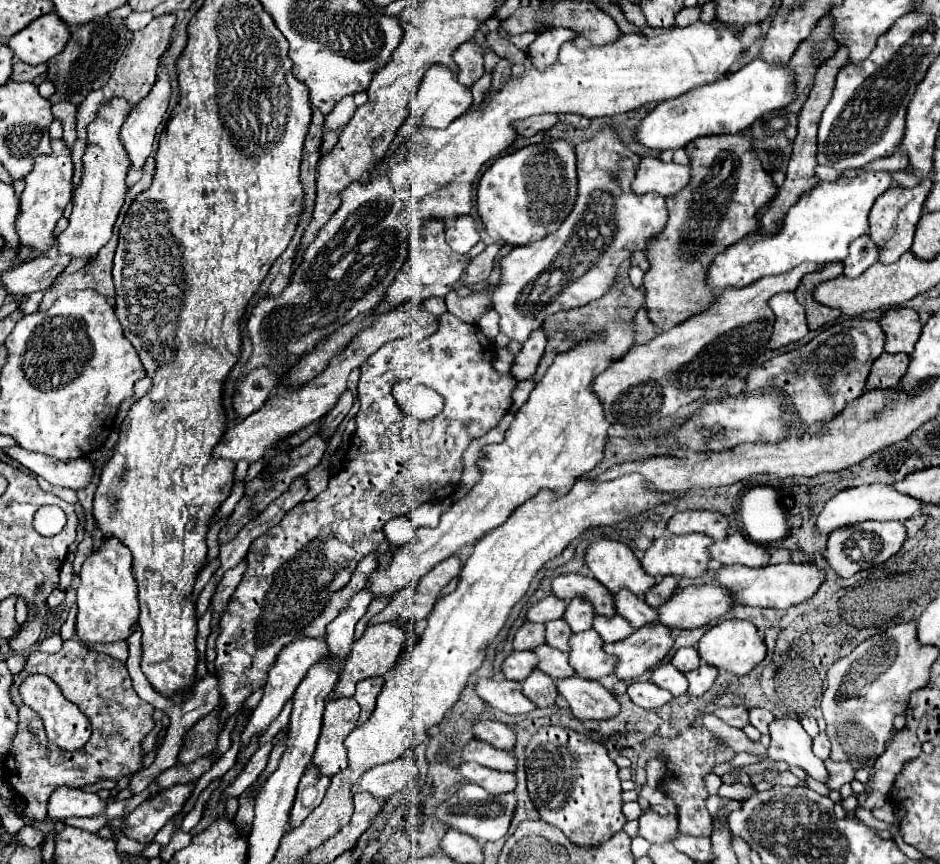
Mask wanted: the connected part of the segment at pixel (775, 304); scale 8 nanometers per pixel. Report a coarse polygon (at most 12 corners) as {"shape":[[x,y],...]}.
{"shape":[[794,293],[770,299],[776,315],[770,349],[808,333],[804,307]]}

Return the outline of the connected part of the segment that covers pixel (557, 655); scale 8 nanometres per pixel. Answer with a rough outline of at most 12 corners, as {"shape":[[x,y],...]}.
{"shape":[[550,645],[536,649],[538,669],[552,679],[572,677],[568,655]]}

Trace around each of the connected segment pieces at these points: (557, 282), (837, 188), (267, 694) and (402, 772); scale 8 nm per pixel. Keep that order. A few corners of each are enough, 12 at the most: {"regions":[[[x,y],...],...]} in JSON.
{"regions":[[[602,127],[576,147],[578,199],[554,235],[500,261],[492,307],[524,343],[584,307],[662,231],[640,157]],[[888,171],[816,185],[778,235],[718,255],[708,287],[844,261]],[[296,639],[268,671],[264,697],[242,747],[268,729],[308,669],[328,651],[322,639]],[[412,759],[376,765],[352,787],[386,799],[418,781]]]}

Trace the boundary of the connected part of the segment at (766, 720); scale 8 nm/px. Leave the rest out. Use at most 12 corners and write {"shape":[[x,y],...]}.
{"shape":[[750,709],[750,723],[768,735],[774,715],[768,709]]}

